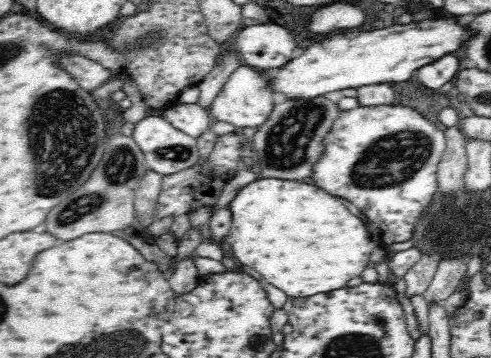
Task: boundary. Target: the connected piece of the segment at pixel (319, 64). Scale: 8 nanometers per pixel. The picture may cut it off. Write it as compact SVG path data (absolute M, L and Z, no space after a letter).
M453 16L452 18L431 18L420 22L413 21L409 24L394 24L391 27L375 30L365 27L363 29L369 29L369 31L347 31L347 33L309 41L307 45L304 45L305 52L300 57L289 60L280 68L267 71L267 74L272 77L270 86L274 91L285 93L288 98L311 100L320 99L325 93L331 93L331 91L358 88L361 85L407 81L415 76L415 71L419 68L441 59L445 53L453 53L465 41L469 41L469 37L475 35L475 31L461 27L459 21L466 21L466 19Z

